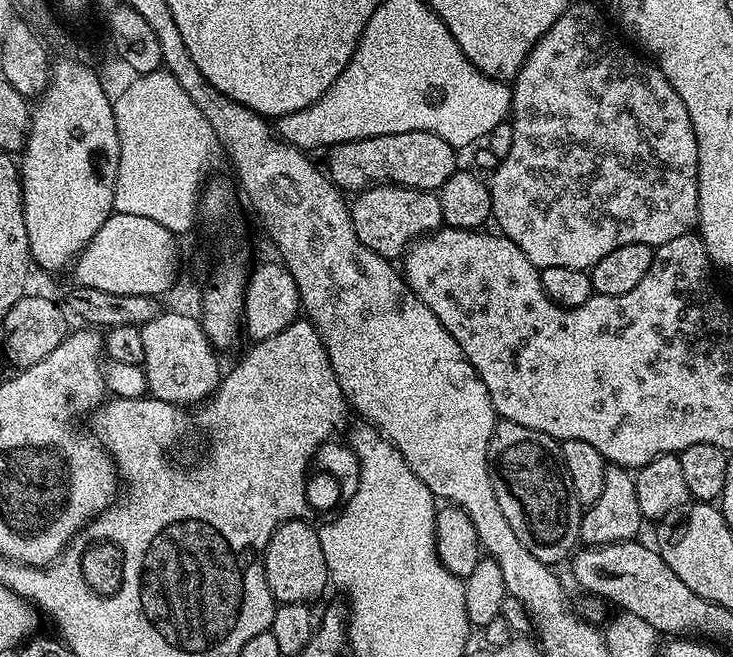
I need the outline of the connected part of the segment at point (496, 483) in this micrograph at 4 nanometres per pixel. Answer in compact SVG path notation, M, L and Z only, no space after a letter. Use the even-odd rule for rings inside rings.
M501 419L488 447L488 471L492 473L494 498L498 498L498 506L502 506L506 522L510 522L510 530L518 534L518 542L522 542L534 558L549 566L568 560L580 540L582 505L572 489L560 445L561 441L544 432Z

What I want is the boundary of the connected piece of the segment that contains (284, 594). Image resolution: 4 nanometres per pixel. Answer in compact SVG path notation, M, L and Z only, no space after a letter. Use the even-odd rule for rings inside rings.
M302 519L287 520L285 524L279 524L264 551L266 582L272 591L273 601L280 604L308 604L323 594L324 587L329 587L320 534L308 523L307 519Z

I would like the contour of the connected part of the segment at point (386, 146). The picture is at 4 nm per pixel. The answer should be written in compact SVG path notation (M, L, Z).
M429 132L382 134L374 138L342 142L331 145L326 155L328 179L348 194L359 194L373 184L397 184L417 188L419 192L436 192L458 170L457 149L450 142L438 138L438 134Z

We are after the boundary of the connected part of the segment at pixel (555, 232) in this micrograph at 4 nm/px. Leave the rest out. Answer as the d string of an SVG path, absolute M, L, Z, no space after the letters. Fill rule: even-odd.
M569 3L568 10L563 12L542 34L542 38L530 50L526 62L520 67L512 90L512 110L510 123L514 130L514 142L510 146L510 154L499 161L495 171L490 176L490 189L492 195L491 219L496 222L499 231L530 262L534 262L536 268L546 266L570 266L571 268L583 268L590 270L610 250L618 250L618 246L630 246L631 244L665 244L670 238L682 238L682 234L692 232L697 227L700 215L698 214L698 142L694 134L694 126L690 122L690 114L686 114L686 106L682 106L682 98L670 86L670 82L655 64L649 62L639 51L627 48L619 35L612 33L613 25L600 17L600 12L592 4Z

